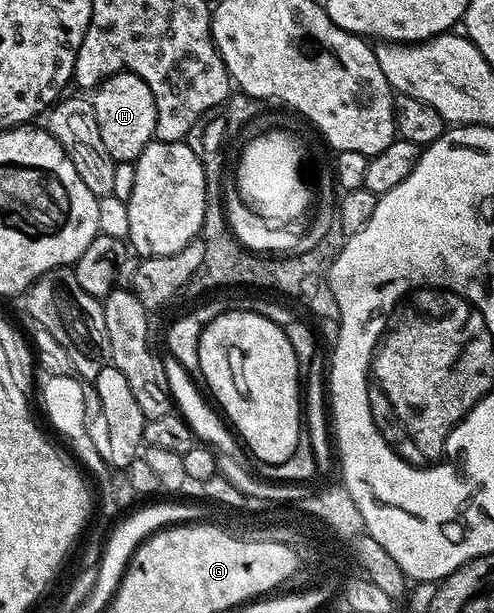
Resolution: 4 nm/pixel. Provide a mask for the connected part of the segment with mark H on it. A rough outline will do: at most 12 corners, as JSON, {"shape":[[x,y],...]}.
{"shape":[[133,73],[90,100],[106,151],[135,162],[155,138],[157,105]]}

